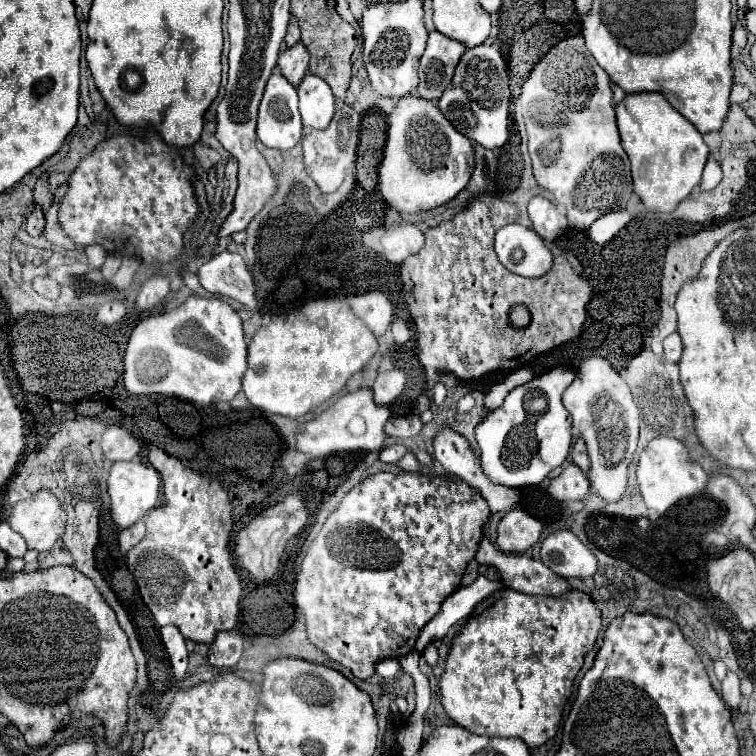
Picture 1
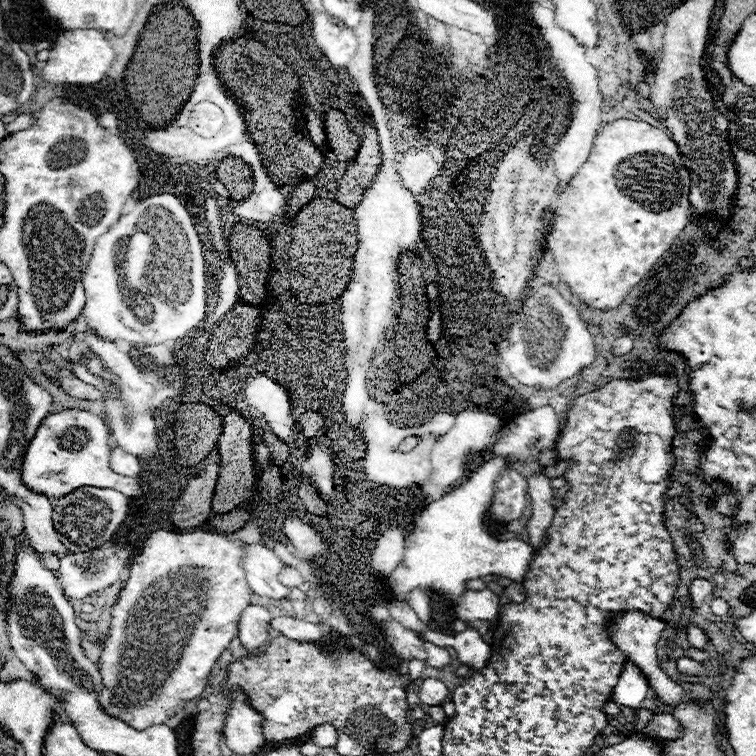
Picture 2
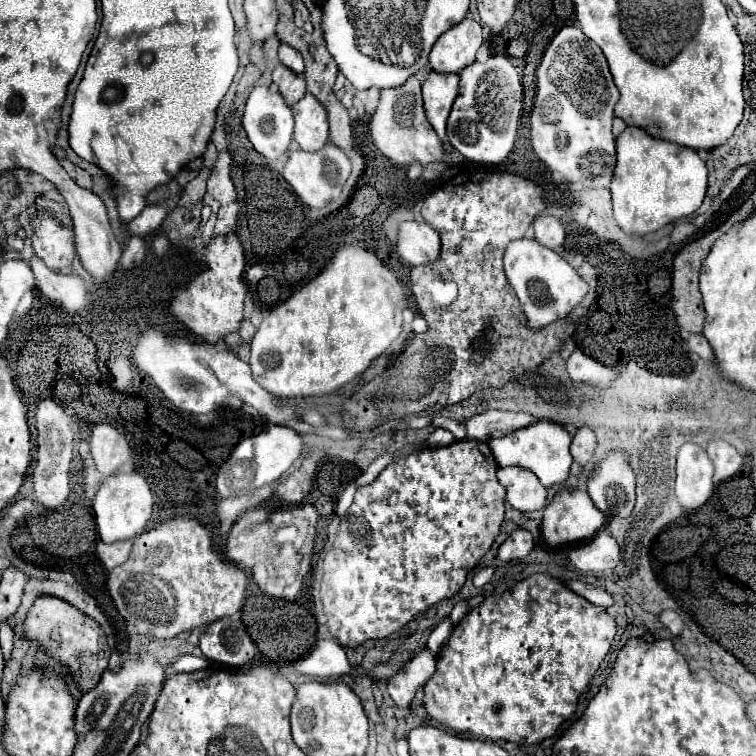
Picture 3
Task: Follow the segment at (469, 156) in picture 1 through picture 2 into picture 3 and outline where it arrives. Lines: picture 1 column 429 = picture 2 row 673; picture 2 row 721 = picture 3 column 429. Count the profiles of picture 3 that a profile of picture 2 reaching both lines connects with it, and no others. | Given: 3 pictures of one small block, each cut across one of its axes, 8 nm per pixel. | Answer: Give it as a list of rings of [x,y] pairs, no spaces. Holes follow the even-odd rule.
[[[414,76],[408,78],[404,86],[382,90],[380,104],[370,122],[370,136],[376,148],[400,168],[410,168],[412,164],[432,166],[442,162],[446,156],[446,146],[442,144],[442,140],[438,138],[438,134],[426,118],[420,82]]]

